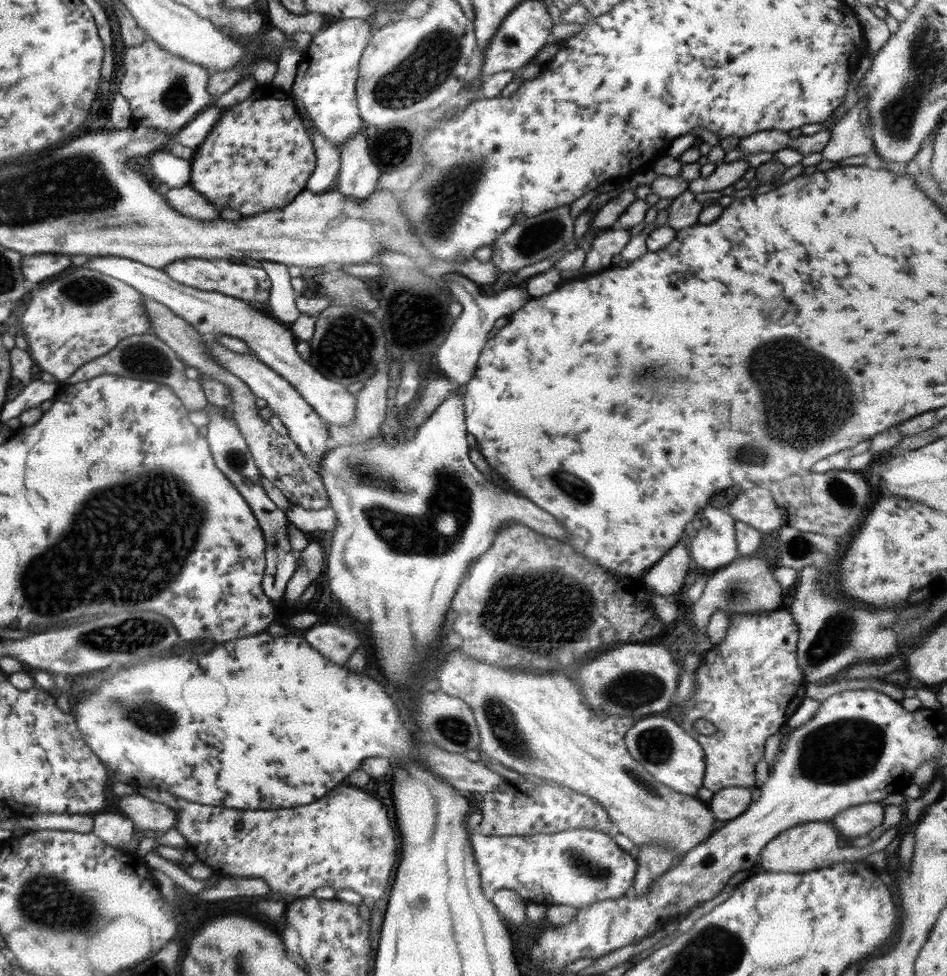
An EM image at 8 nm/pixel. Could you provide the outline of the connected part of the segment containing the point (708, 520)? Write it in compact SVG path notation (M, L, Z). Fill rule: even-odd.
M710 504L702 508L700 514L704 515L705 523L691 539L689 553L699 568L717 570L730 564L740 554L735 537L735 518L730 516L726 509L717 509Z

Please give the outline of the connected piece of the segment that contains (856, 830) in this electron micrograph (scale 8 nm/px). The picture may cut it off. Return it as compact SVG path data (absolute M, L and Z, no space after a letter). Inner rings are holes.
M864 803L841 811L829 822L839 834L850 839L869 834L870 831L882 825L884 804Z

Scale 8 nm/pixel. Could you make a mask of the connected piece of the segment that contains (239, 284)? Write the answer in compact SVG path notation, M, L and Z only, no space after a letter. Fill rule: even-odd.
M188 258L175 260L163 270L172 280L180 284L200 289L201 291L221 292L222 294L242 299L244 302L269 302L270 280L268 273L262 267L253 267L233 263L228 258L198 259Z

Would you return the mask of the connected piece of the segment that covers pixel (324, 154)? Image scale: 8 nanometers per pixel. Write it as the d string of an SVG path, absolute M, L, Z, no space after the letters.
M318 130L312 136L316 164L308 177L305 188L310 192L325 193L331 189L341 167L340 151L330 141L326 140Z

